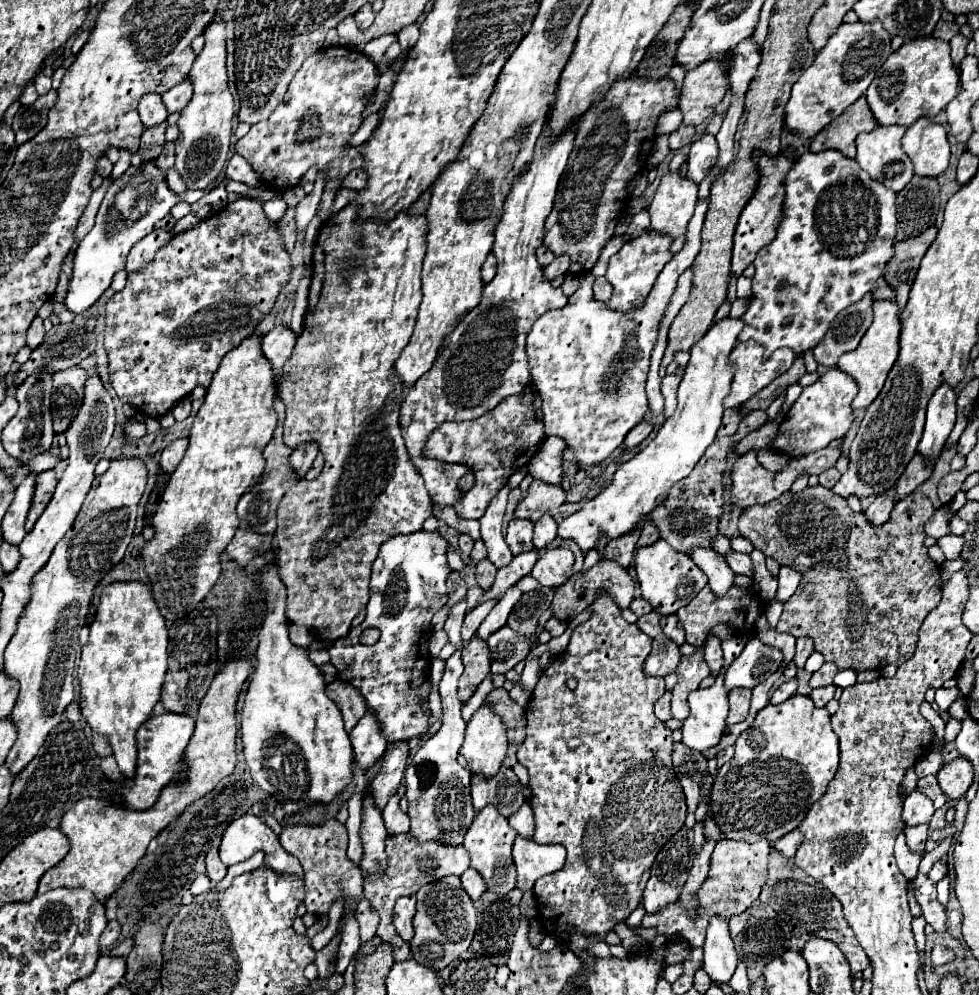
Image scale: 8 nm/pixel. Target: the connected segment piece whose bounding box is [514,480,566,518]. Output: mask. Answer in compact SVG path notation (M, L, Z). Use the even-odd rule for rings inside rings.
M534 480L530 484L528 496L518 504L514 516L516 518L530 518L530 514L536 510L548 512L548 510L562 506L564 502L566 502L566 492L562 490L562 486L552 486L542 480Z

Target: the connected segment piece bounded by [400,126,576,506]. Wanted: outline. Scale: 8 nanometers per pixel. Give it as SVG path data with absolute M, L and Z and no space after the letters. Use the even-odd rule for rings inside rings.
M576 126L560 138L544 144L538 140L534 160L528 172L516 178L512 192L504 202L502 220L496 226L494 256L498 258L498 272L490 284L484 286L480 304L470 310L458 326L448 334L438 350L438 358L430 372L426 372L412 386L400 406L400 428L406 440L406 450L412 466L424 478L426 490L434 504L454 504L460 500L458 480L468 472L466 466L444 464L424 458L420 450L424 440L436 426L448 420L476 420L484 412L496 408L500 400L510 394L520 394L528 384L528 358L524 342L532 324L546 314L564 306L568 300L560 288L552 288L542 278L542 266L536 260L536 250L544 240L544 222L552 212L556 188L566 168L568 154L574 144Z

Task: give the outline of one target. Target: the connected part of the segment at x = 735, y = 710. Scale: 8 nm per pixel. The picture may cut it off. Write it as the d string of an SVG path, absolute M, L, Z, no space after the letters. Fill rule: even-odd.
M736 688L728 692L728 700L730 700L730 714L726 718L728 726L746 720L748 708L750 708L750 696L752 696L752 690L748 688Z

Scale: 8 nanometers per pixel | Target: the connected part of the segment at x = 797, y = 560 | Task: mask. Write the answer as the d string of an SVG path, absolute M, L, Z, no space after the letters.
M816 484L802 492L784 492L784 496L762 504L750 506L738 520L740 536L752 542L754 548L766 556L776 558L780 564L788 564L802 574L802 582L794 596L784 602L784 612L776 626L778 632L792 636L810 636L814 648L822 652L826 662L834 662L840 670L876 670L888 664L900 666L912 658L918 642L918 630L924 618L938 606L940 592L940 566L928 558L924 544L924 524L934 514L932 502L912 492L900 500L892 518L884 526L870 526L864 514L850 510L846 498L840 498L832 490Z

